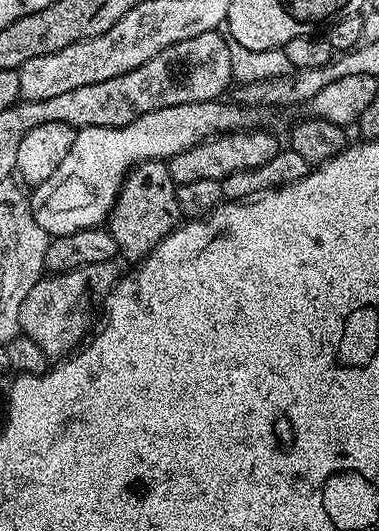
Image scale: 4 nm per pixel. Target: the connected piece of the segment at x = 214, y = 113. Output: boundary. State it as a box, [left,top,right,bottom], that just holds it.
[29,101,243,235]

